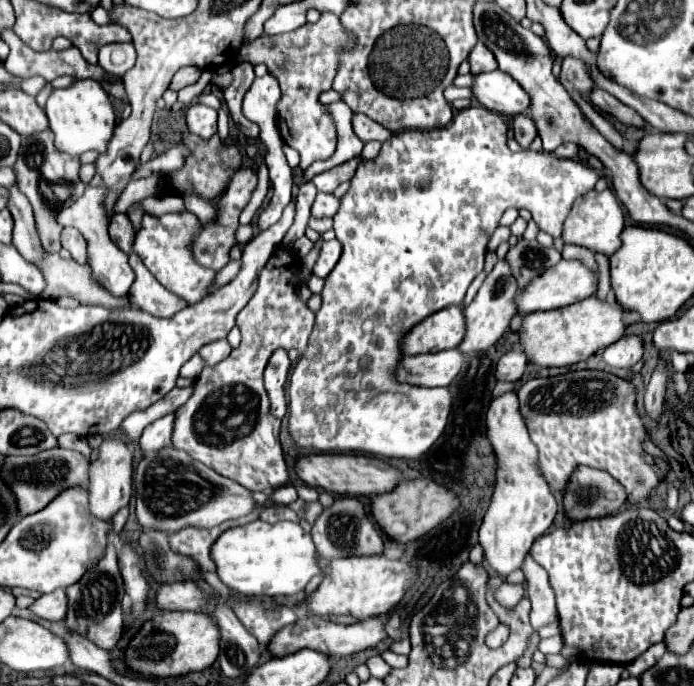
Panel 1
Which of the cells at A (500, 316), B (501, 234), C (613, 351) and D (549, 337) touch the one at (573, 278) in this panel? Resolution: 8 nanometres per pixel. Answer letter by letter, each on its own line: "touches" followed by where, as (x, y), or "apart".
A: touches (514, 301)
B: apart
C: apart
D: touches (561, 306)

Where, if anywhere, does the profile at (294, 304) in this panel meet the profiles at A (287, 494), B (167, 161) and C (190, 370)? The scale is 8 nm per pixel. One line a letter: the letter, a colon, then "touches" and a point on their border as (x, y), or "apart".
A: touches (277, 488)
B: apart
C: touches (199, 374)

